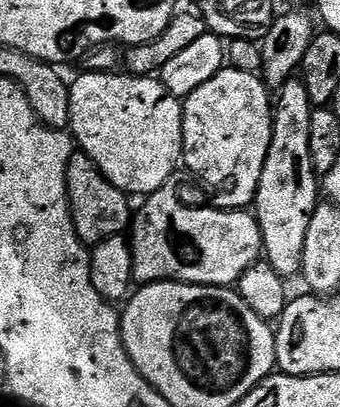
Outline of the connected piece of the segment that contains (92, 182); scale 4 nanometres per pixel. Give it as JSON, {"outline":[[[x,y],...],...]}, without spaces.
{"outline":[[[74,151],[67,163],[67,179],[69,188],[69,214],[73,220],[79,239],[86,243],[96,243],[112,236],[122,235],[130,228],[131,209],[130,198],[115,183],[111,183],[91,163],[86,153]]]}

